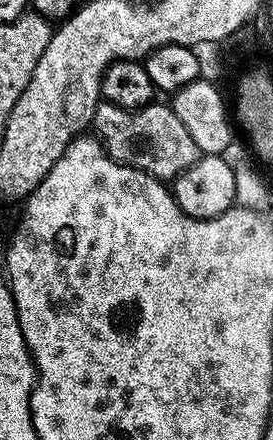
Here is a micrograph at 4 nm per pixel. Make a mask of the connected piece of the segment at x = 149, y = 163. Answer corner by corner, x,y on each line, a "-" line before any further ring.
160,100
138,110
119,108
107,101
97,103
92,129
106,152
124,166
136,166
145,174
162,180
178,178
184,170
191,168
202,157
191,132
183,128
183,120
175,116
172,105
165,106

